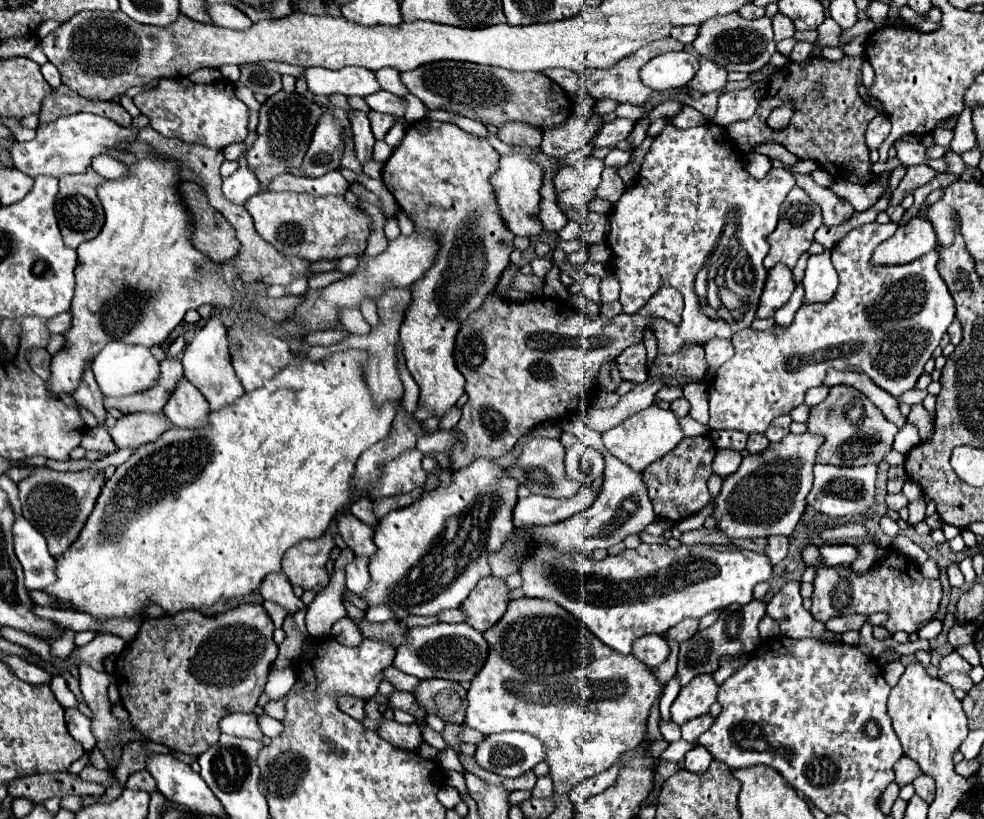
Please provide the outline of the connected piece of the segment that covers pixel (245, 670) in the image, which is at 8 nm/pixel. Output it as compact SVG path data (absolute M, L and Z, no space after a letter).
M240 604L232 610L228 610L226 614L220 616L202 616L196 610L182 610L174 616L162 616L162 618L146 618L140 632L136 634L136 638L132 642L126 644L124 652L118 656L116 660L116 684L120 690L120 698L122 698L122 706L128 710L130 720L134 730L138 730L142 736L146 736L148 740L156 742L156 744L164 744L176 752L184 752L190 756L198 756L200 752L206 752L212 744L216 744L216 740L220 738L220 728L218 722L234 712L252 712L258 696L264 692L264 684L266 684L266 676L272 670L272 664L278 656L278 646L272 640L272 632L274 632L274 624L270 620L270 616L266 614L266 610L260 604Z

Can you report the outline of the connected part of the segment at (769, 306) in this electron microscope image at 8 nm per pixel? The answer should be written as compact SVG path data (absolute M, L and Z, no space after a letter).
M776 264L774 268L770 268L756 316L758 318L774 316L774 312L788 302L794 288L796 288L796 284L794 284L792 270L788 270L784 264Z

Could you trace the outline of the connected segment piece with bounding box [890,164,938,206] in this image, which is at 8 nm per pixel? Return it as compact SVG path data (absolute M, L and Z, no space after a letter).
M920 164L920 166L912 166L912 168L908 168L904 180L900 182L900 186L898 186L898 188L894 190L894 194L892 194L890 204L892 204L892 206L900 204L902 198L904 198L906 194L910 194L910 192L914 192L916 188L920 188L920 186L932 182L936 176L938 176L938 172L932 170L932 168L926 166L926 164Z

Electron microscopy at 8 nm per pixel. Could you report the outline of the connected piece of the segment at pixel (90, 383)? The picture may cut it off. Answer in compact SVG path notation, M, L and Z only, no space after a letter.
M86 366L84 376L82 376L82 380L80 380L80 386L78 386L78 390L72 392L72 398L74 398L80 406L88 408L92 414L96 414L96 416L104 422L104 416L106 416L106 410L104 410L104 406L102 406L102 398L104 398L104 396L102 396L102 392L100 392L100 388L98 388L98 384L96 384L96 380L94 380L94 374L92 374L90 366Z

